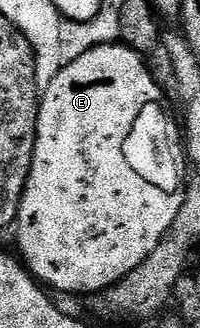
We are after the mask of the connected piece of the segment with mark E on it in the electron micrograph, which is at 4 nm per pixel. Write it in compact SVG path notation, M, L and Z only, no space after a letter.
M125 43L100 45L80 55L75 61L63 64L50 85L41 94L34 162L30 168L30 178L22 196L16 222L19 249L17 252L27 270L43 286L49 287L51 290L59 289L62 293L93 295L116 284L128 275L128 271L140 267L140 263L144 263L144 259L148 259L148 255L152 255L152 251L162 242L162 237L172 227L172 223L180 211L184 180L182 181L182 173L178 170L178 161L174 158L173 151L170 150L170 140L173 139L174 133L176 137L176 121L175 118L174 121L170 118L170 113L166 110L165 103L162 102L162 89L154 82L154 77L149 71L151 72L147 62L139 57L138 53L129 45Z

